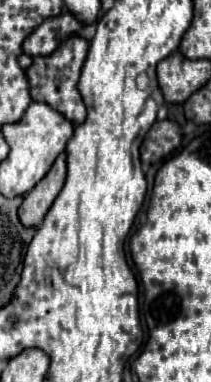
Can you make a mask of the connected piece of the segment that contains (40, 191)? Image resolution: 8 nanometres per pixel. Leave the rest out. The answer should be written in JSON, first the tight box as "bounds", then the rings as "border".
{"bounds":[19,154,67,228],"border":[[[61,154],[55,160],[49,174],[23,198],[23,204],[19,206],[19,220],[23,222],[23,226],[37,228],[43,222],[47,210],[51,208],[51,204],[55,202],[57,194],[65,184],[65,176],[67,176],[65,154]]]}

